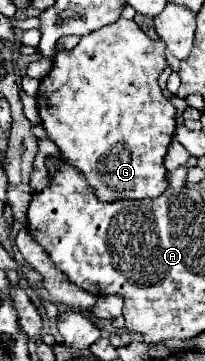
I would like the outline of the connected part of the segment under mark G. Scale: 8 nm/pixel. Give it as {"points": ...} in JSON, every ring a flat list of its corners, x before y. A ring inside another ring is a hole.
{"points":[[119,18,117,22,89,34,83,36,81,42,73,48,73,50,57,50,57,56,53,60,53,70,41,80,39,86,39,94,37,94,37,102,39,102,39,116,43,120,43,126,49,134,49,138,61,148,61,160,73,164,75,168,79,168,85,178,89,180,89,184,95,188,97,196,101,196,101,200,121,200,121,198,133,198,133,200,143,200,143,198,157,198,161,192,167,190,167,182,165,182,165,154,167,154,167,146,173,140,173,132,177,126,177,108,163,96,157,78,159,74,167,68,167,56,165,56,167,44,165,40,153,40,149,38,133,20,127,18]]}

